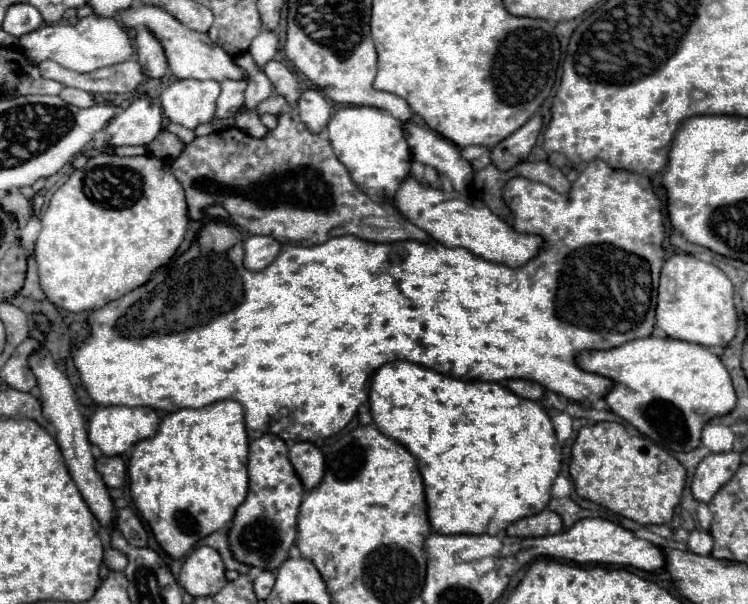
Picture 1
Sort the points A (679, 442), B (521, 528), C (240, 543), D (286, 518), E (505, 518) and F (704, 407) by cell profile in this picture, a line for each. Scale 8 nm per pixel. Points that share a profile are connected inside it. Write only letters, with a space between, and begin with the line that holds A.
A F
B
C D
E

